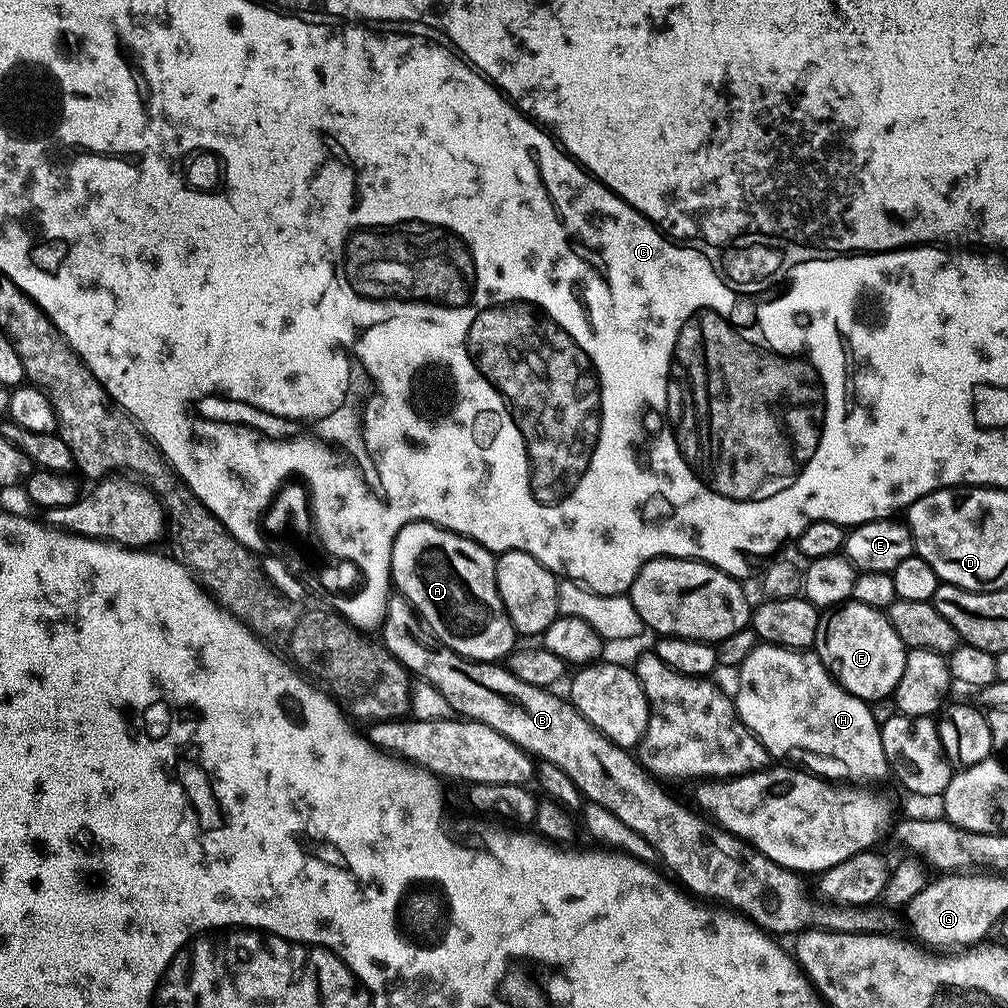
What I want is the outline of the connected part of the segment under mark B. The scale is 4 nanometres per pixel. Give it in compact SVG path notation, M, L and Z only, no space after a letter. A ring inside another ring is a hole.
M399 594L388 597L385 614L383 616L382 631L384 640L382 646L391 656L407 668L413 677L429 684L446 698L451 711L457 717L466 720L477 720L485 723L491 729L504 735L515 746L535 758L537 761L558 766L578 786L580 795L589 804L606 806L614 818L626 822L630 830L642 834L650 846L654 846L657 857L677 876L675 879L693 897L703 898L708 902L715 902L725 909L731 910L757 924L760 929L775 934L777 937L802 932L810 928L822 928L826 932L878 932L892 934L897 930L897 913L883 906L857 906L819 902L815 904L810 897L804 896L804 884L799 875L788 868L778 866L778 862L770 862L759 852L736 836L731 836L726 829L708 819L699 811L687 808L680 800L675 800L661 781L653 776L639 759L629 749L610 742L597 728L590 726L586 718L563 695L555 696L555 691L538 686L530 686L530 682L522 682L522 678L515 676L503 663L487 660L467 660L445 644L433 642L434 637L428 631L423 620L417 616L411 602Z

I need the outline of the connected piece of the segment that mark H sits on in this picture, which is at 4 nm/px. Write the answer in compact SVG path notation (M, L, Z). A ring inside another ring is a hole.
M763 642L757 643L746 662L738 669L740 685L734 691L736 713L740 721L756 735L758 742L768 751L769 757L788 756L791 752L813 752L816 756L829 756L844 764L853 781L889 779L890 769L886 762L886 750L882 750L880 725L874 722L869 701L850 694L826 670L815 651L783 648Z

